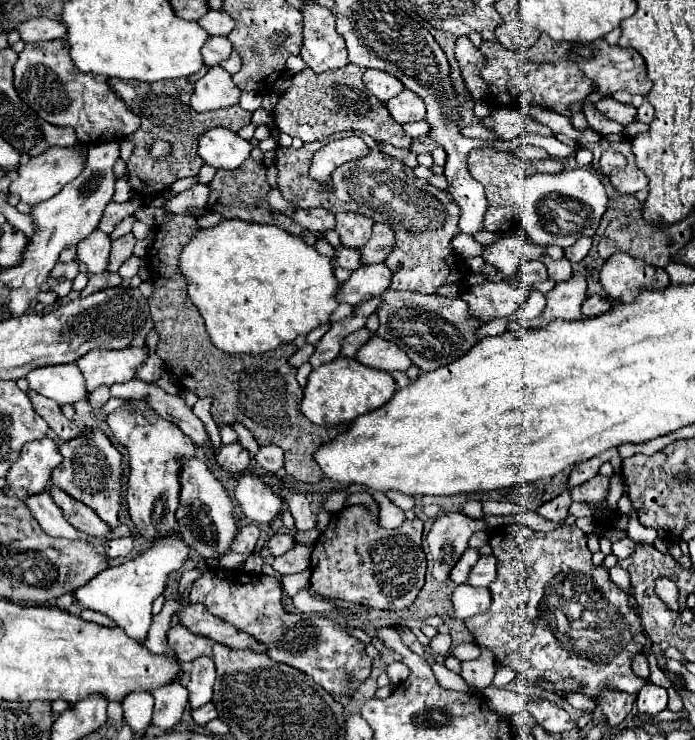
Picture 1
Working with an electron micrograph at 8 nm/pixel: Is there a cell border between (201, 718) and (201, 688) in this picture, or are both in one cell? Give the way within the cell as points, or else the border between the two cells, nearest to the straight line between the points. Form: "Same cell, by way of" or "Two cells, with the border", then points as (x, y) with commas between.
Two cells, with the border (191, 711), (197, 710), (198, 708), (202, 708), (202, 706), (208, 705), (211, 701), (213, 701)

